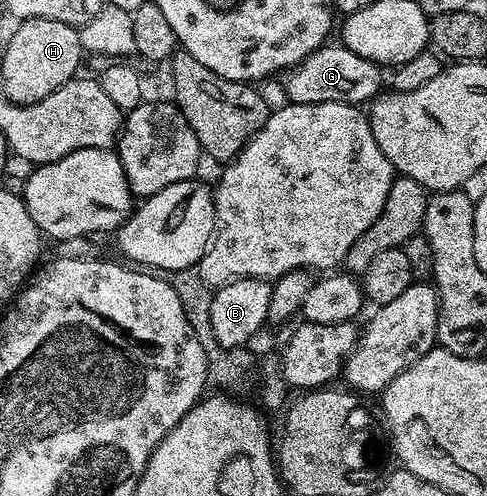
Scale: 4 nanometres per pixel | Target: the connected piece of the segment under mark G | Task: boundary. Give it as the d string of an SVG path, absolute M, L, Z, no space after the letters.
M326 43L284 74L285 93L289 96L286 98L295 105L342 101L348 105L360 106L361 101L370 102L382 92L381 73L382 66L376 65L371 59L363 59L363 55L355 55L355 51L346 45Z

